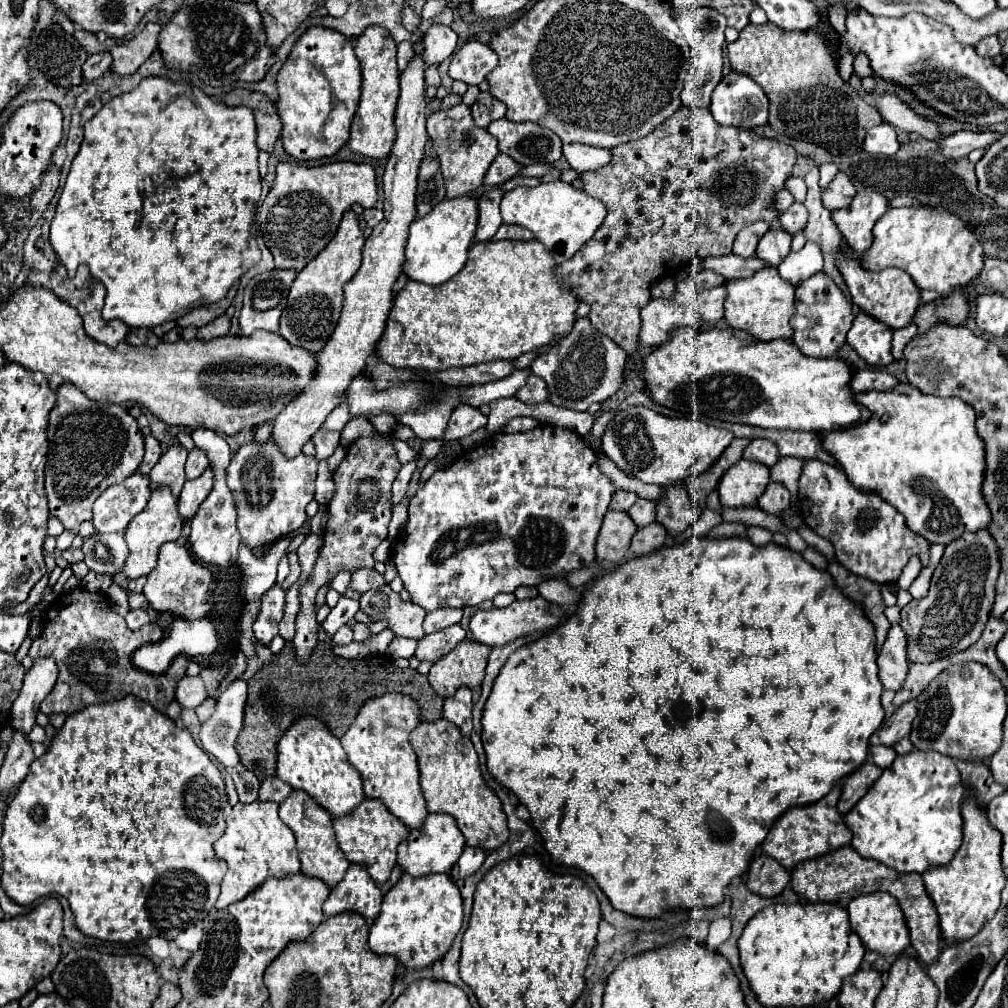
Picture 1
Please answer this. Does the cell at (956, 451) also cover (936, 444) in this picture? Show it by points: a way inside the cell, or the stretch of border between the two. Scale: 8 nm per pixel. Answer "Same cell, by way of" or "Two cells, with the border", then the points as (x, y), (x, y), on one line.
Same cell, by way of (946, 450)

